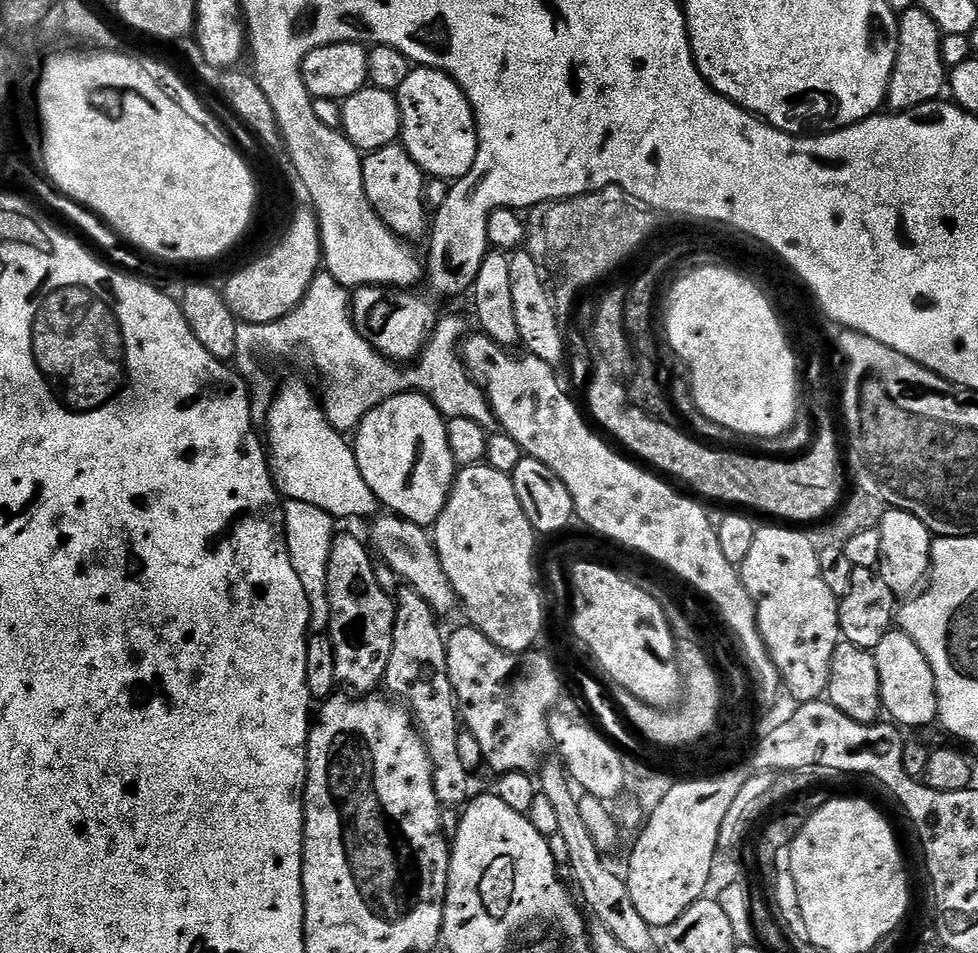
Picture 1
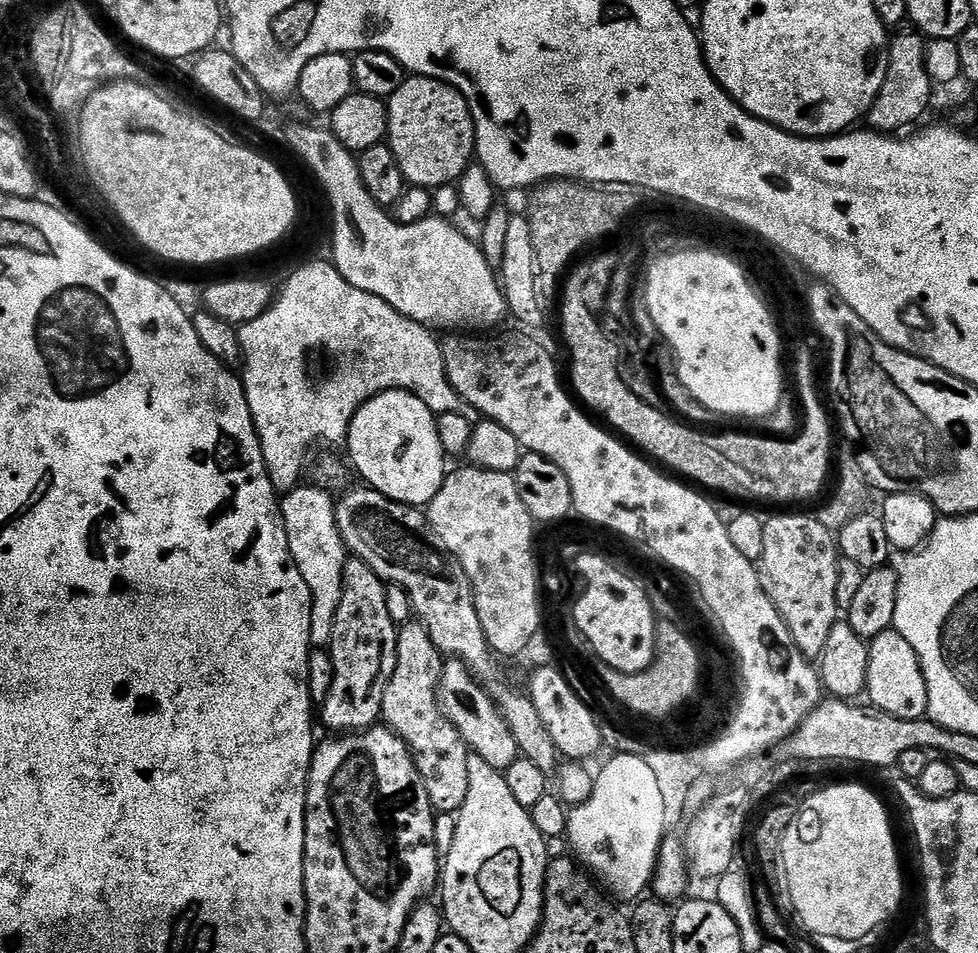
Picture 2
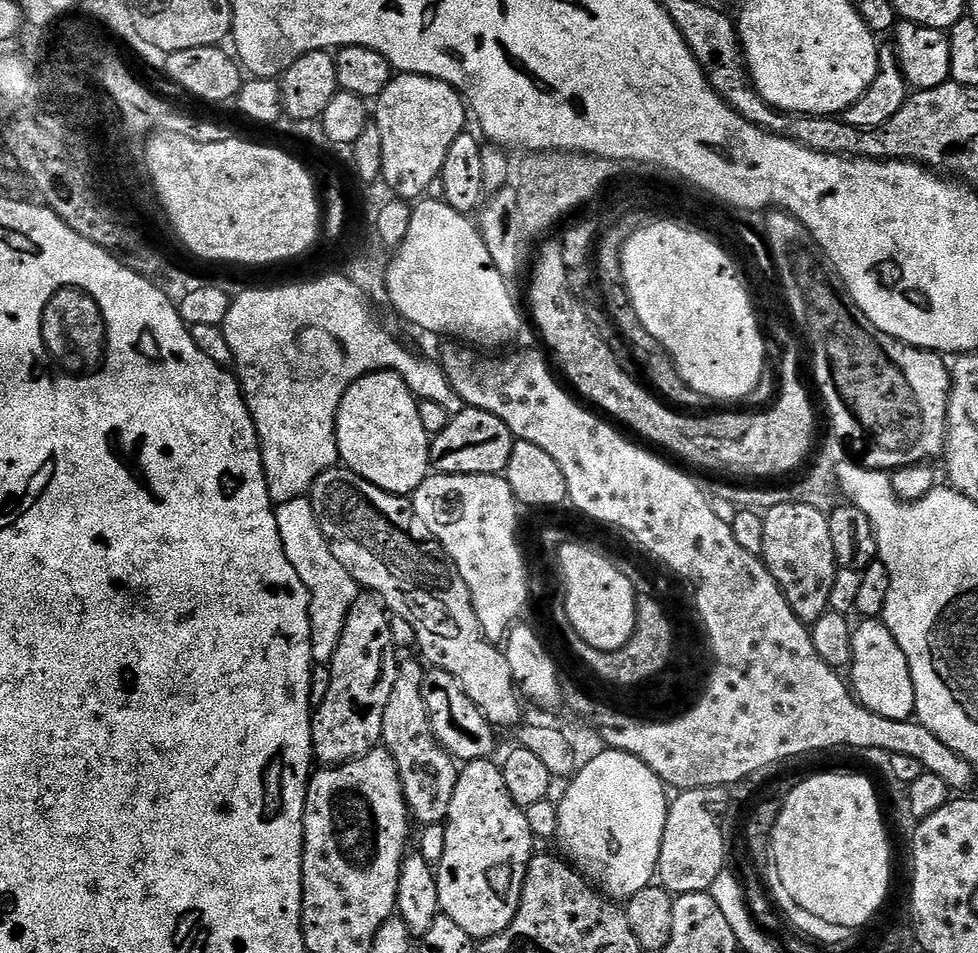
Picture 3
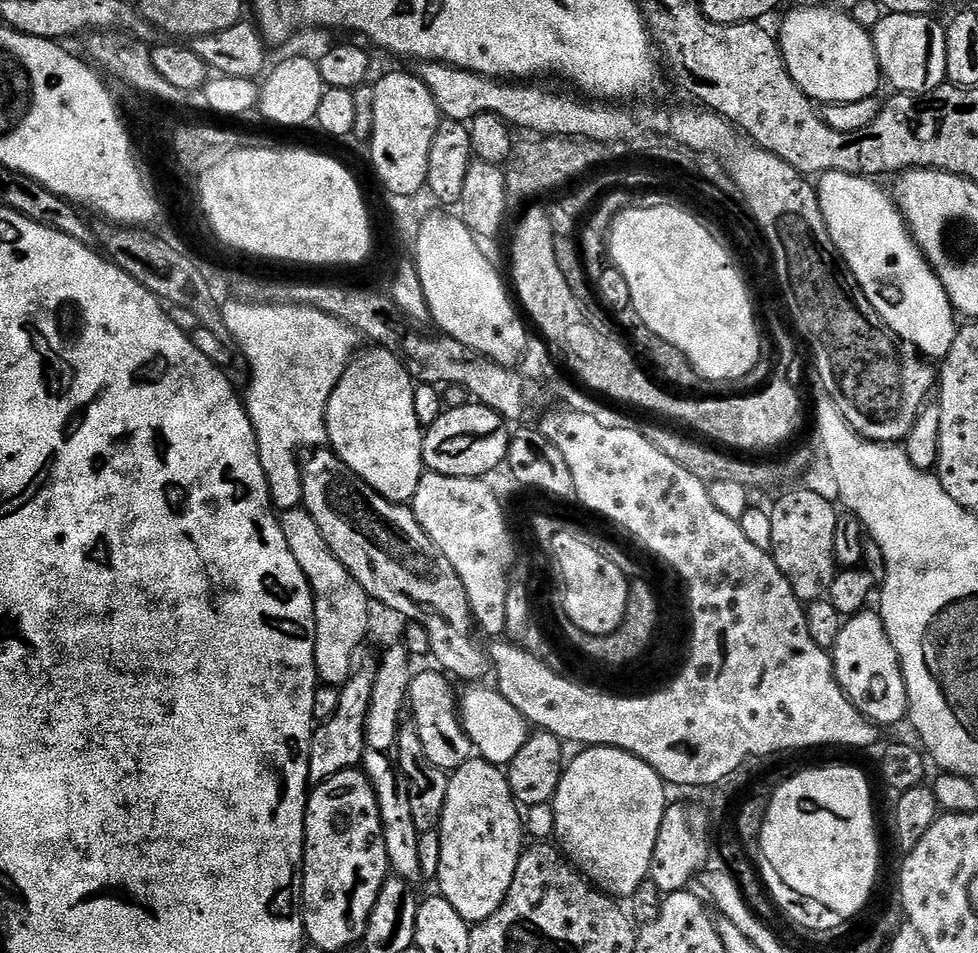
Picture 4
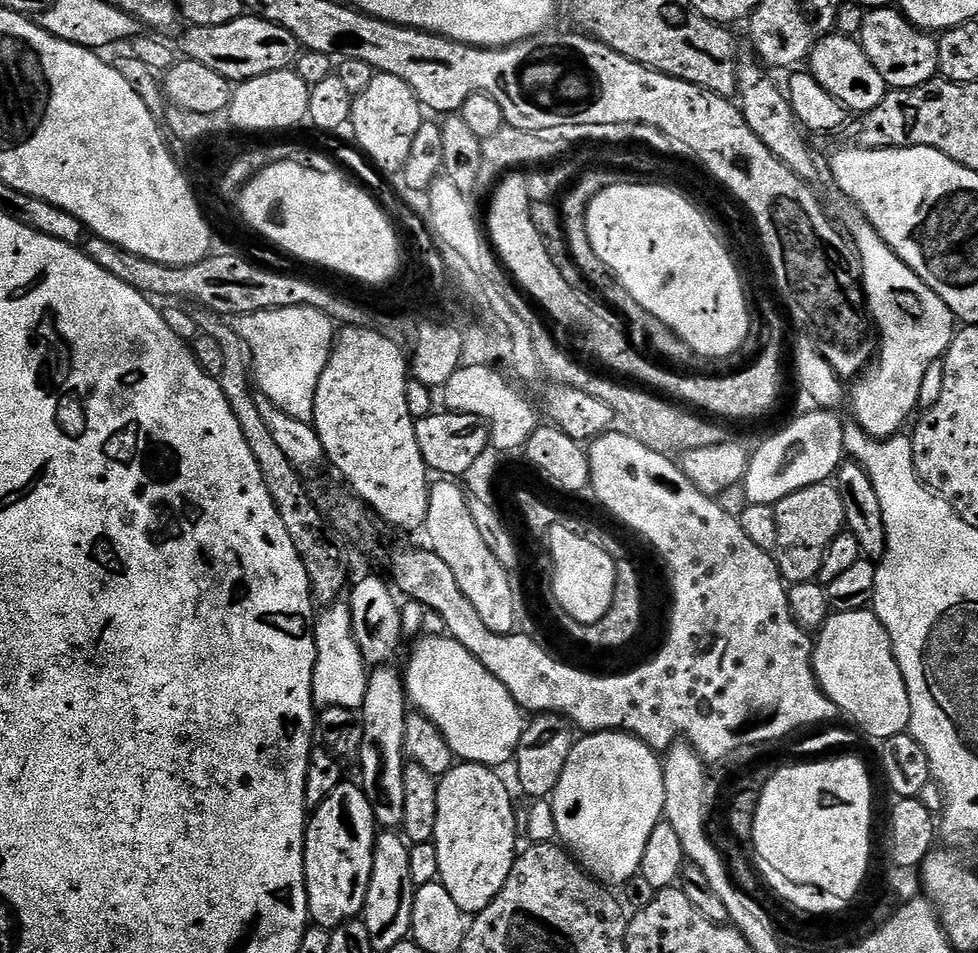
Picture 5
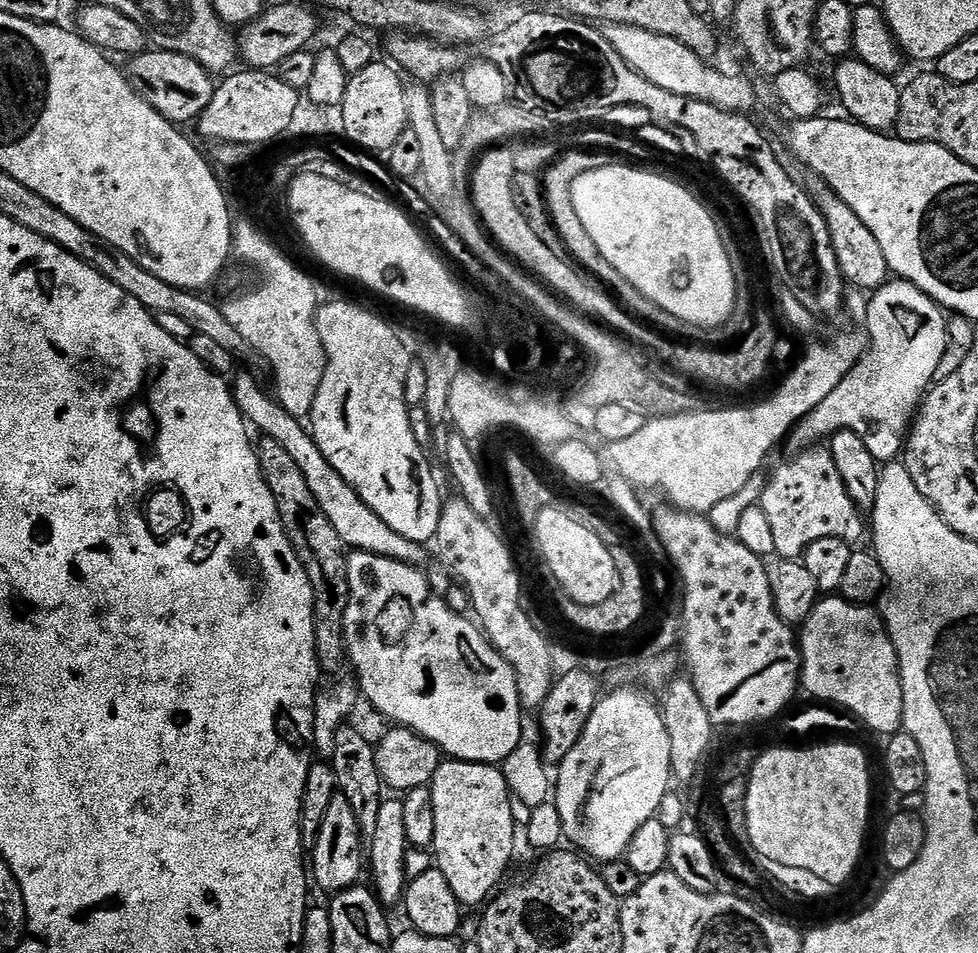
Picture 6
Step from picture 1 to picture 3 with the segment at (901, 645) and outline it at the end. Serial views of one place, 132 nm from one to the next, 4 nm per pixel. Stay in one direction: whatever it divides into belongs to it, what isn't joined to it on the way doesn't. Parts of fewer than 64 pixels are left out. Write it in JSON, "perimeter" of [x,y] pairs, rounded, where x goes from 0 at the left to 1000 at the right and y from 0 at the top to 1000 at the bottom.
{"perimeter":[[[883,648],[874,656],[871,664],[871,695],[869,706],[869,721],[876,735],[889,743],[894,749],[911,756],[931,756],[937,745],[937,729],[935,728],[935,716],[930,707],[930,699],[926,695],[926,686],[922,686],[922,678],[910,665],[910,661],[899,650]]]}

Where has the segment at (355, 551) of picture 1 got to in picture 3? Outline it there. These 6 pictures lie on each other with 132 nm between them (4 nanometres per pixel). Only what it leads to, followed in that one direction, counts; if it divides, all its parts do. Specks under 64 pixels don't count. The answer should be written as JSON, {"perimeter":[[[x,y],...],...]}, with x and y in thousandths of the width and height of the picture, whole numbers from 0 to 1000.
{"perimeter":[[[376,629],[380,630],[365,630],[356,645],[346,682],[342,682],[337,698],[337,724],[329,736],[329,741],[322,743],[319,748],[319,791],[331,804],[357,802],[360,797],[381,789],[391,778],[391,749],[395,749],[395,737],[399,737],[399,724],[403,724],[407,692],[405,693],[405,672],[401,668],[402,652],[399,643],[388,629]]]}

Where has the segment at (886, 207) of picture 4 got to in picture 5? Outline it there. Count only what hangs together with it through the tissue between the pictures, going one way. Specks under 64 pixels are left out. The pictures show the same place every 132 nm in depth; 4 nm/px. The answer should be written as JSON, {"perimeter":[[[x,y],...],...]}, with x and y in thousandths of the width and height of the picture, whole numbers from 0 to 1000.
{"perimeter":[[[875,229],[871,235],[871,252],[875,255],[875,264],[879,268],[879,281],[877,280],[878,289],[881,291],[881,301],[883,304],[883,313],[885,316],[887,326],[890,328],[891,335],[894,337],[895,347],[898,349],[898,378],[900,374],[900,383],[897,386],[889,385],[874,400],[875,403],[869,407],[869,424],[871,420],[871,432],[875,435],[874,444],[884,453],[885,456],[892,458],[896,462],[906,462],[909,458],[917,456],[921,452],[920,449],[928,441],[928,435],[933,432],[933,427],[936,429],[941,422],[941,410],[943,409],[943,397],[947,392],[947,388],[951,388],[951,384],[958,381],[969,367],[969,362],[975,352],[975,333],[971,324],[967,321],[967,317],[963,317],[959,313],[959,308],[955,308],[955,304],[951,304],[951,300],[947,300],[947,296],[943,296],[943,292],[939,292],[939,288],[935,288],[935,283],[930,279],[926,279],[926,275],[922,275],[918,271],[918,267],[914,267],[914,262],[910,262],[910,258],[899,246],[894,241],[894,237],[889,235],[882,229]]]}

